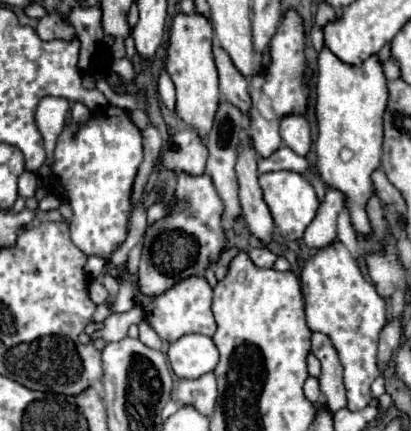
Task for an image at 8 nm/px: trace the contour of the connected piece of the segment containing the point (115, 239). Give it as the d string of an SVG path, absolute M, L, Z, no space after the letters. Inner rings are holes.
M108 105L84 123L68 123L58 137L54 163L50 165L48 189L68 201L74 215L70 219L72 243L86 255L110 257L126 239L126 219L136 171L142 163L142 133L130 121L126 109Z

